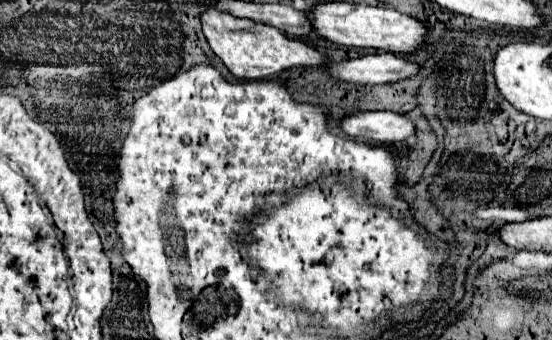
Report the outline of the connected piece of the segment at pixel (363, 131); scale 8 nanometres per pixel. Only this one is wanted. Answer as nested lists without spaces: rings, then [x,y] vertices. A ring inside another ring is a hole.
[[[355,112],[345,118],[341,126],[343,132],[351,138],[375,140],[383,144],[405,142],[417,132],[413,120],[395,112]]]

